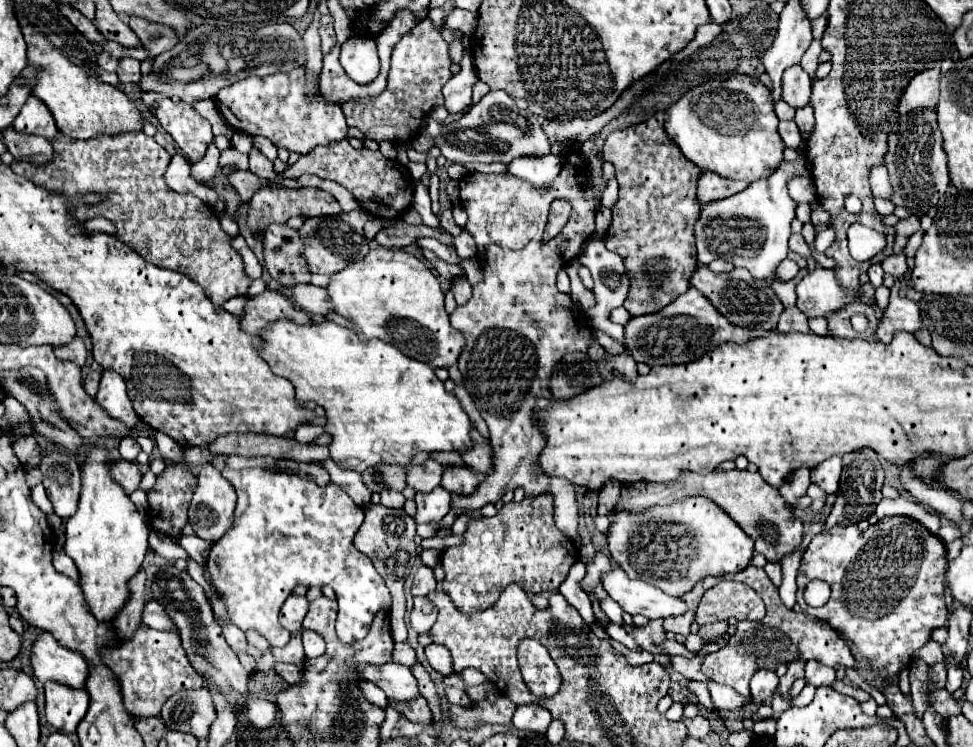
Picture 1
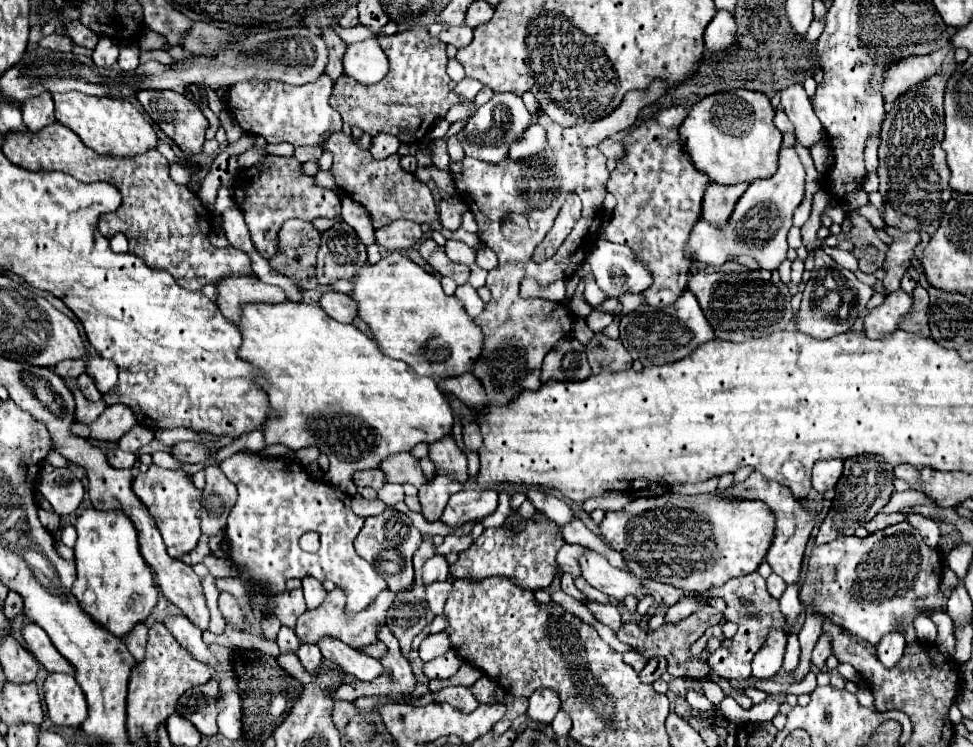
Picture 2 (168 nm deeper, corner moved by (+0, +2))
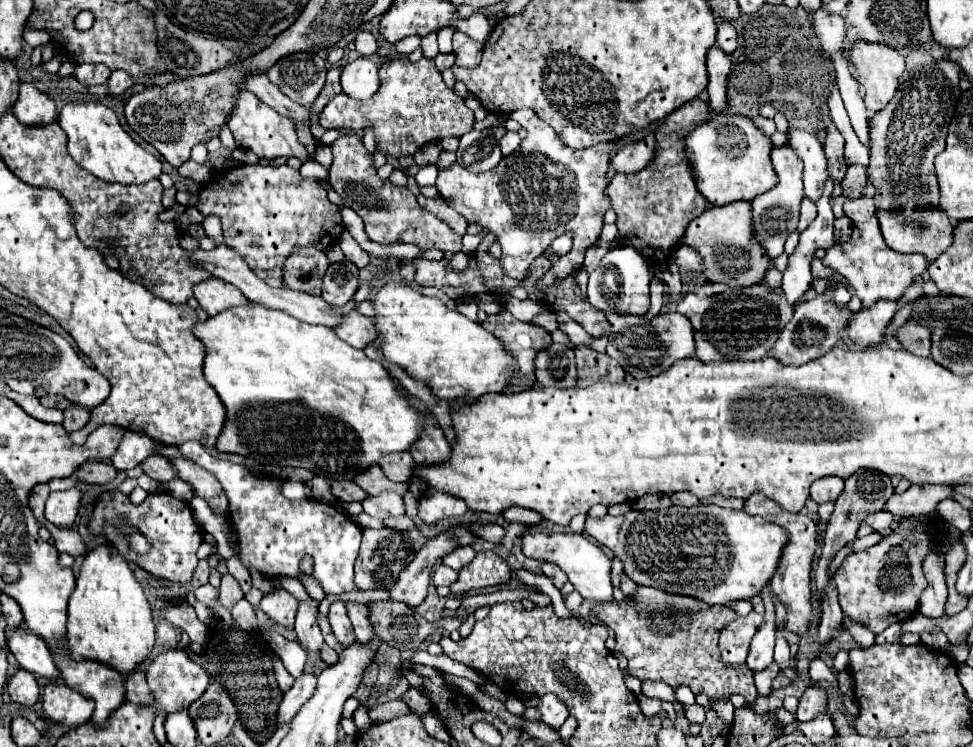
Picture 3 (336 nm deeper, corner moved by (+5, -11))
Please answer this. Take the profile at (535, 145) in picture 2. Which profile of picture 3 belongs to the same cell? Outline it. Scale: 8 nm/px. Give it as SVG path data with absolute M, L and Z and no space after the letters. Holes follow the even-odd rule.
M505 131L505 135L501 137L501 153L503 155L511 155L511 151L515 151L521 143L521 137L519 133L513 133L513 131Z

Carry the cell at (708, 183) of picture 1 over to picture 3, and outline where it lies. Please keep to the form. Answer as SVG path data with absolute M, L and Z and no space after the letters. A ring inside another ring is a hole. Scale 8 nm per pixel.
M737 201L723 207L709 207L701 217L693 219L683 235L685 243L699 251L703 259L703 279L707 283L725 283L731 289L743 289L763 283L765 273L771 269L771 259L753 235L751 203Z

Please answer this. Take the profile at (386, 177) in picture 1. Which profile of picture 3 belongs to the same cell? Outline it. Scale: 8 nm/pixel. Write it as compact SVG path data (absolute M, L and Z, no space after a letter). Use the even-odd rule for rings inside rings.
M357 135L349 137L339 137L333 145L333 163L331 163L331 175L329 183L331 187L341 195L347 207L355 209L355 213L363 219L365 223L365 233L371 241L381 243L381 245L391 245L391 243L413 243L419 245L421 249L441 249L441 251L461 251L461 235L457 235L443 219L427 213L425 209L419 207L415 195L407 187L397 187L387 179L381 179L377 175L377 167L373 165L373 155L365 149L363 141Z

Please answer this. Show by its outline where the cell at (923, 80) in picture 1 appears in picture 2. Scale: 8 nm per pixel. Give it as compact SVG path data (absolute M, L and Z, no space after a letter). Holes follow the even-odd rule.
M930 56L900 60L884 76L884 88L882 88L884 102L892 104L900 94L908 92L914 86L920 86L936 72L938 72L938 66L930 60Z

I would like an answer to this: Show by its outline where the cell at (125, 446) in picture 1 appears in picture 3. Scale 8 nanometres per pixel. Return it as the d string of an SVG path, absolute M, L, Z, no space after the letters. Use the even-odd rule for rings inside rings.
M125 431L117 451L111 455L111 463L119 469L119 471L127 471L137 467L139 463L143 463L143 459L147 459L153 451L153 441L143 435L143 433L135 433L135 431Z

